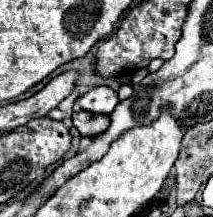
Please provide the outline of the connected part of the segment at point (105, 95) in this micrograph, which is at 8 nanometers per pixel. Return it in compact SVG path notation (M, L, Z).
M96 86L90 92L76 98L76 110L88 110L94 114L110 114L118 104L118 94L110 86Z

